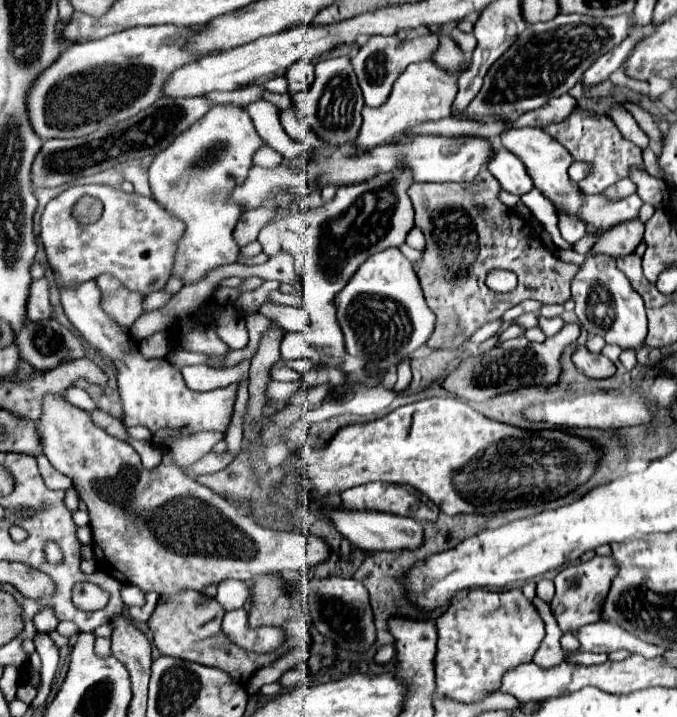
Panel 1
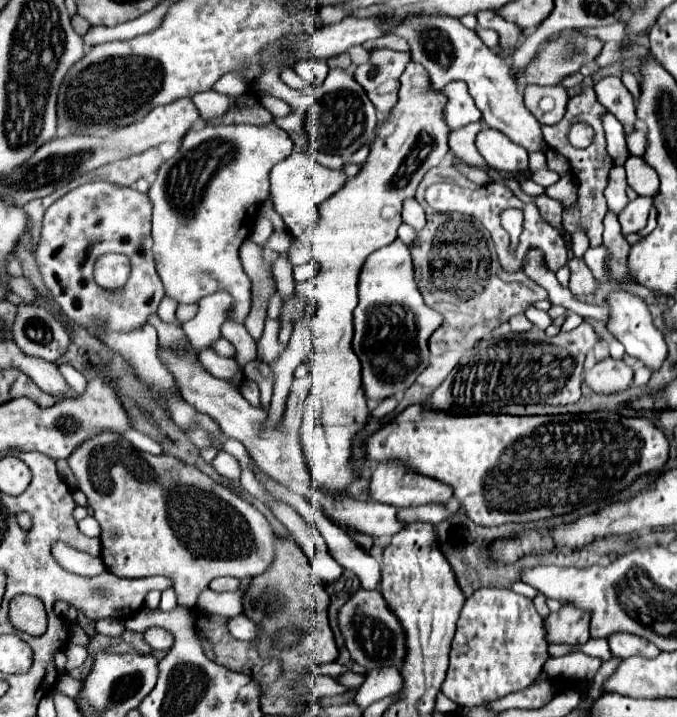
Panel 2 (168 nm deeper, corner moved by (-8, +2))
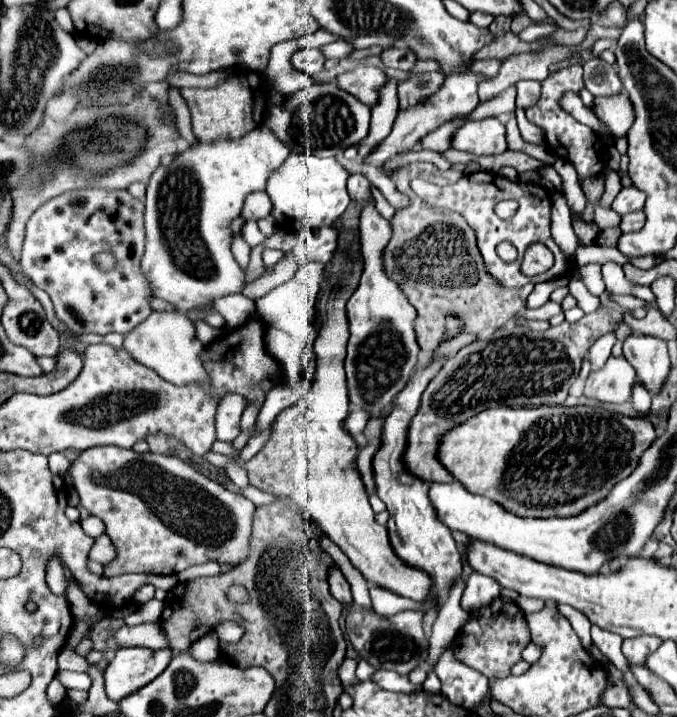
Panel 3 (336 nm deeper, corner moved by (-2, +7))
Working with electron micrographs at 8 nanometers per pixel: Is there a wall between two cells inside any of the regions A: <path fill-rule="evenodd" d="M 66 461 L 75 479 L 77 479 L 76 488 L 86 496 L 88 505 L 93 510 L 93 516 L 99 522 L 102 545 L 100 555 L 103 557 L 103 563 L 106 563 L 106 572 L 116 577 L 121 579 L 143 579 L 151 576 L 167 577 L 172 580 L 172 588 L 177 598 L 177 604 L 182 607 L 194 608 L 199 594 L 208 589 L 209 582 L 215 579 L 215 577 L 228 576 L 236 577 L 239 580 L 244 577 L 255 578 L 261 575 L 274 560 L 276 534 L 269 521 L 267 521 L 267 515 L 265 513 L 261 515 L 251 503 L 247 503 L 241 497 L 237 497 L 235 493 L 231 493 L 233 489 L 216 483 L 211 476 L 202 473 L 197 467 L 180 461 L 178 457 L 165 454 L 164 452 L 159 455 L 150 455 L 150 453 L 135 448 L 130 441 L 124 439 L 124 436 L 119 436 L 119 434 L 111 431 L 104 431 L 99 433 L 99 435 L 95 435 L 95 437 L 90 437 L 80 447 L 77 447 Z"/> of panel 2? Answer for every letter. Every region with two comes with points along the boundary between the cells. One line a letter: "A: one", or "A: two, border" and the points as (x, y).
A: one

